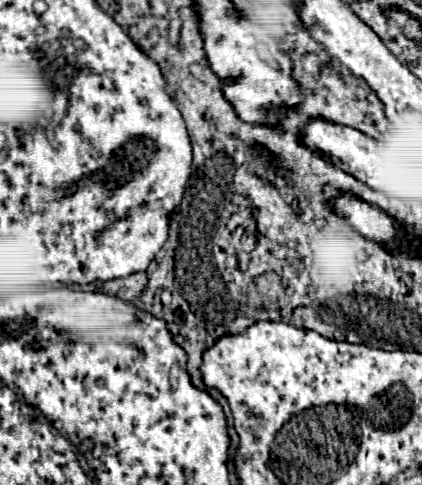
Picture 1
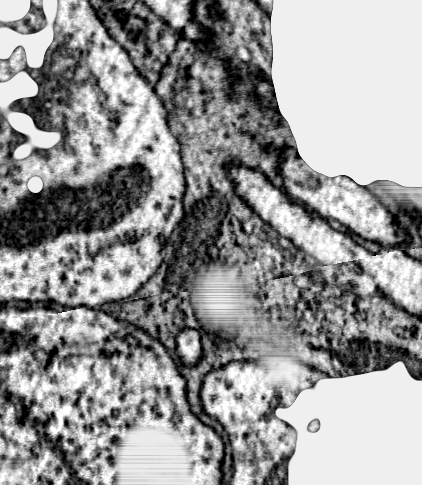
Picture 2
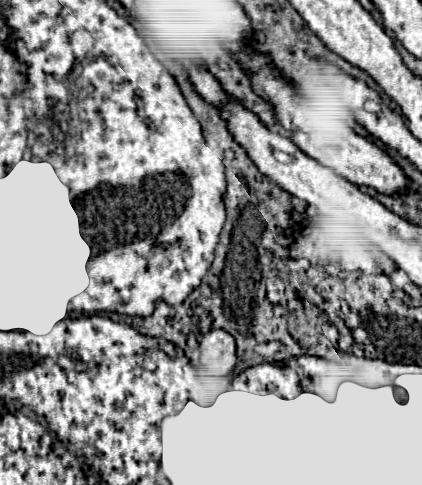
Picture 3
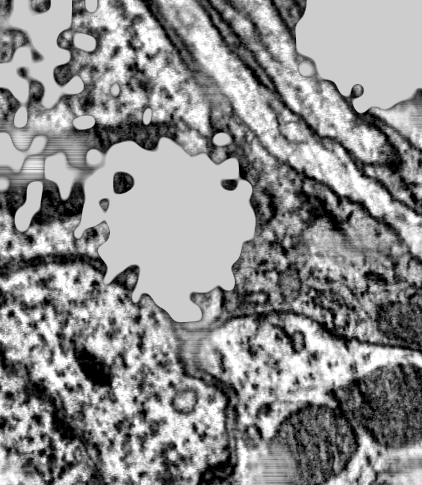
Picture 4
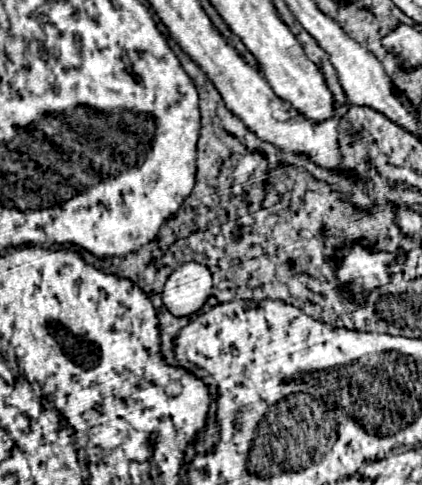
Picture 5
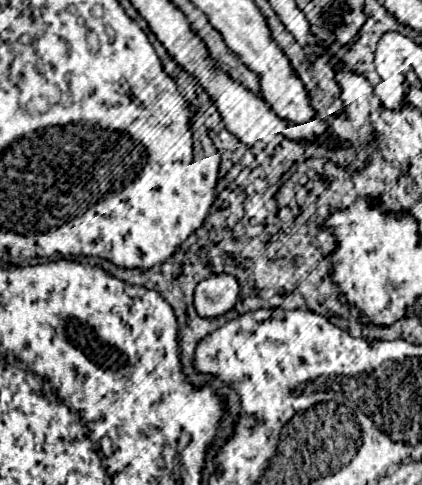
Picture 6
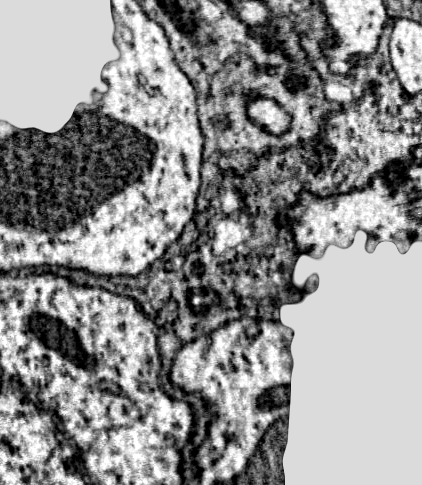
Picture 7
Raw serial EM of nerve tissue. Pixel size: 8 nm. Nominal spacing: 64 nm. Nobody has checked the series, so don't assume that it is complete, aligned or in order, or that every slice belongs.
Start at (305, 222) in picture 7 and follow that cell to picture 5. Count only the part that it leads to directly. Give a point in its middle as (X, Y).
(359, 269)

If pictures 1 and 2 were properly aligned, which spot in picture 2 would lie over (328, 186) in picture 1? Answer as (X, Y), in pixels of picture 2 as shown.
(321, 232)

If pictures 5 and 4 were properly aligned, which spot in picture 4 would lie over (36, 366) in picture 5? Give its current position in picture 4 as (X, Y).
(49, 380)

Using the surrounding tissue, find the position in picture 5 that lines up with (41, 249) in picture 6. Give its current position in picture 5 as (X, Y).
(14, 240)

